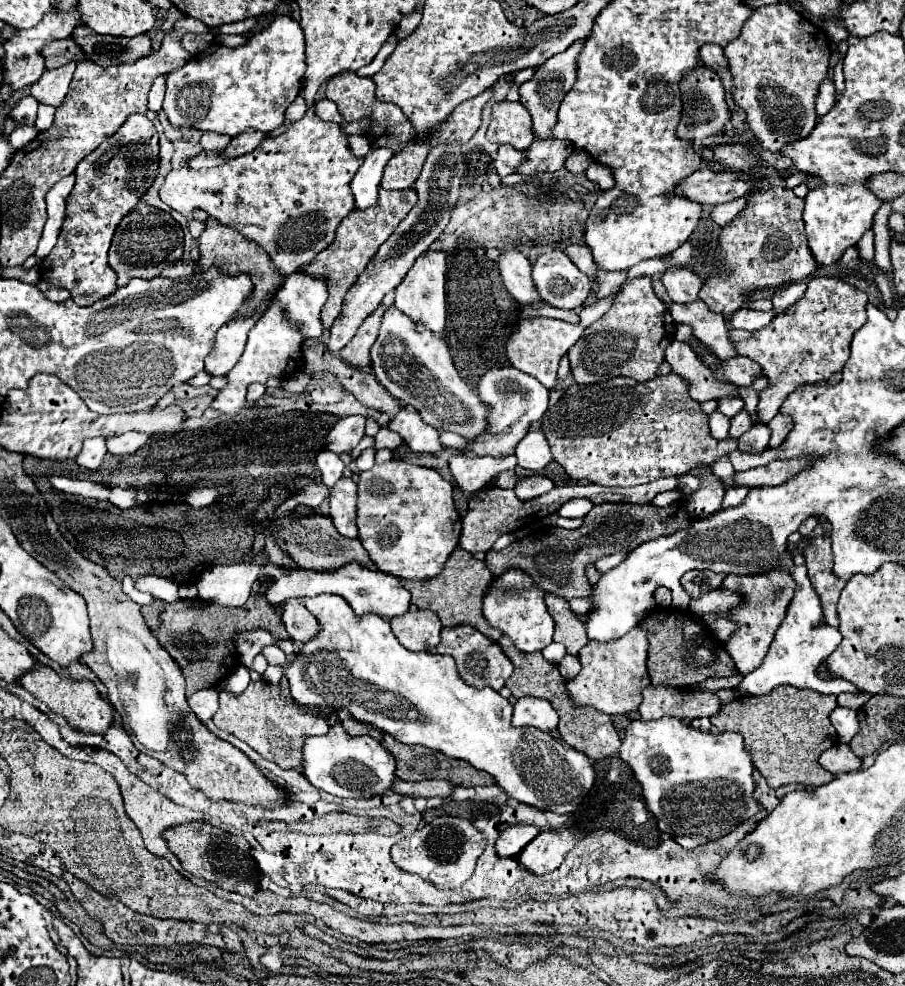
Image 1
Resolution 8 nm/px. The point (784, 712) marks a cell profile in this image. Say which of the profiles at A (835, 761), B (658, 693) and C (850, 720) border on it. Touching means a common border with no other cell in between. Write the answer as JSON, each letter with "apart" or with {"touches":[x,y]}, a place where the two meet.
{"A":{"touches":[822,765]},"B":{"touches":[717,712]},"C":{"touches":[832,725]}}

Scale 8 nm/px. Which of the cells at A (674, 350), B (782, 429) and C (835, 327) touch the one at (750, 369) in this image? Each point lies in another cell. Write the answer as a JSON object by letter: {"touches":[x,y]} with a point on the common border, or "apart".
{"A":{"touches":[722,381]},"B":"apart","C":{"touches":[753,360]}}

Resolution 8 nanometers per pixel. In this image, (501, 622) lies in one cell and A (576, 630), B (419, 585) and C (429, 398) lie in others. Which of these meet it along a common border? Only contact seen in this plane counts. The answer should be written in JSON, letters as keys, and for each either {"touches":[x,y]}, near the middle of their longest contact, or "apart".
{"A":{"touches":[550,616]},"B":{"touches":[482,613]},"C":"apart"}

